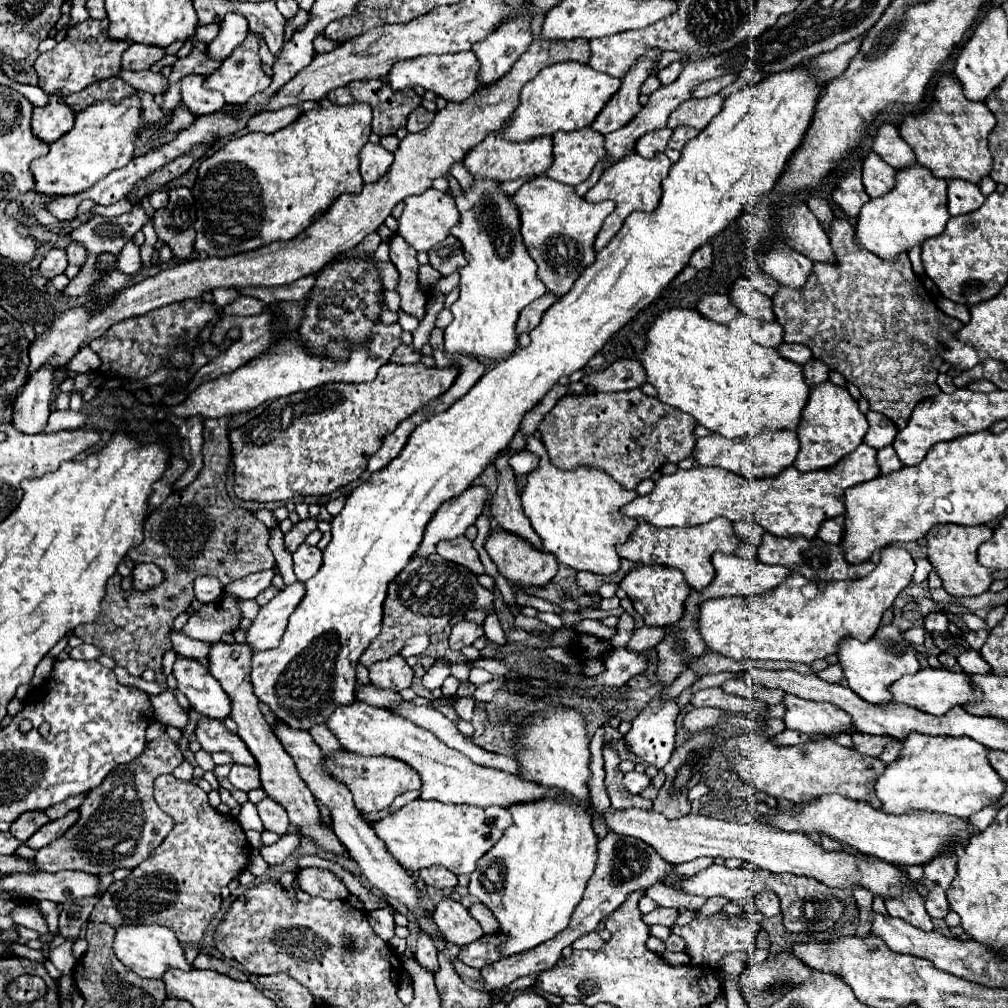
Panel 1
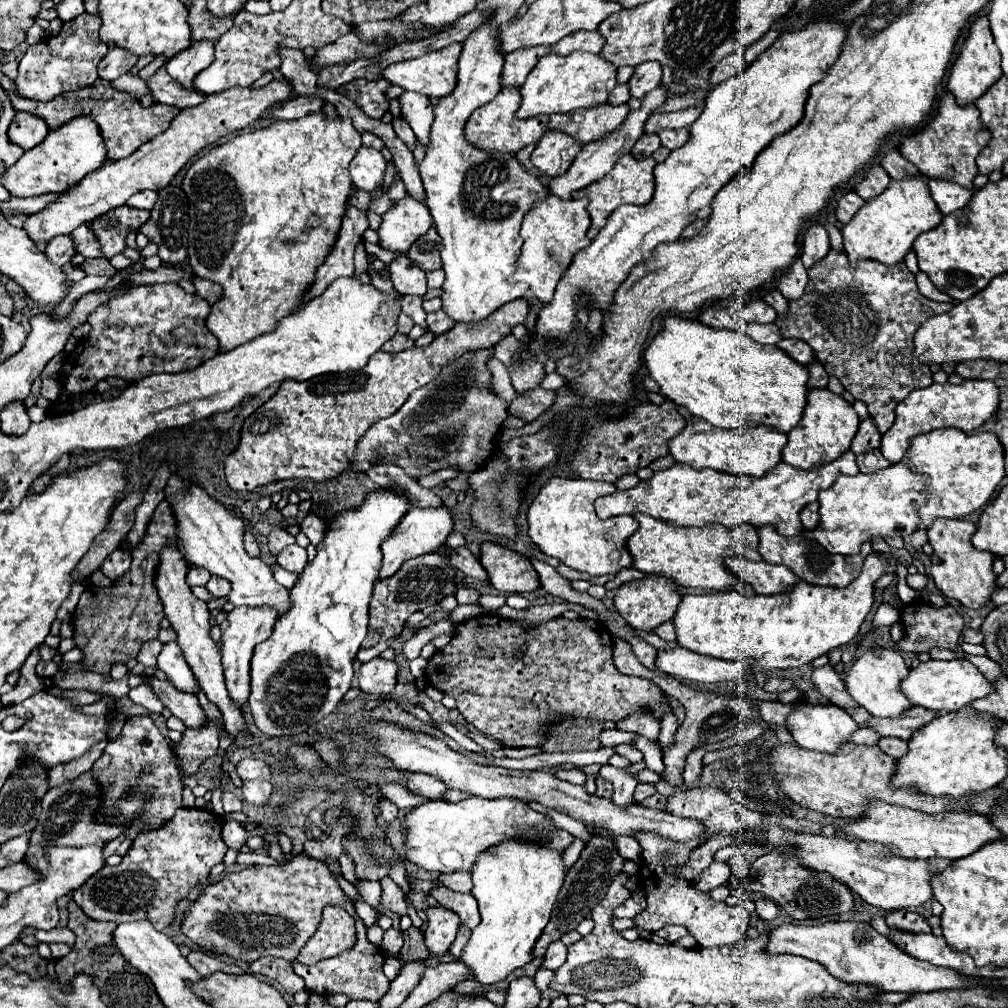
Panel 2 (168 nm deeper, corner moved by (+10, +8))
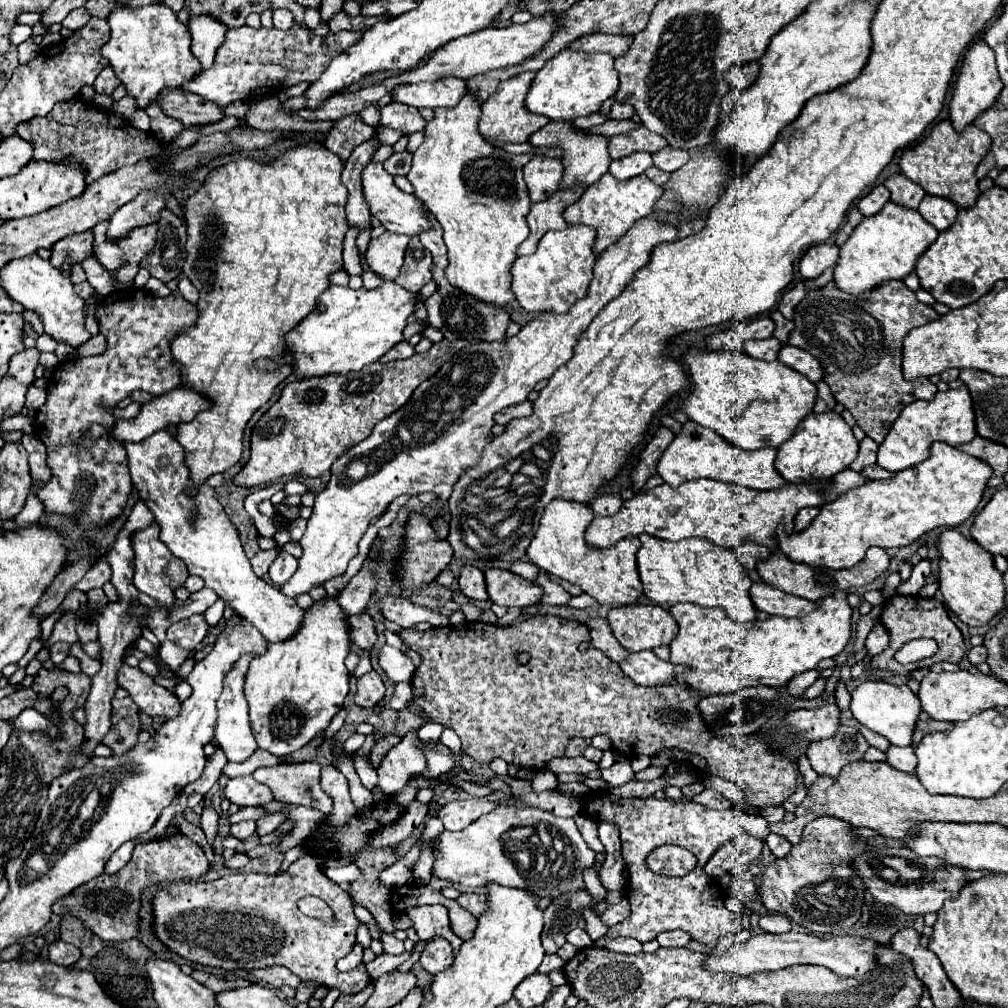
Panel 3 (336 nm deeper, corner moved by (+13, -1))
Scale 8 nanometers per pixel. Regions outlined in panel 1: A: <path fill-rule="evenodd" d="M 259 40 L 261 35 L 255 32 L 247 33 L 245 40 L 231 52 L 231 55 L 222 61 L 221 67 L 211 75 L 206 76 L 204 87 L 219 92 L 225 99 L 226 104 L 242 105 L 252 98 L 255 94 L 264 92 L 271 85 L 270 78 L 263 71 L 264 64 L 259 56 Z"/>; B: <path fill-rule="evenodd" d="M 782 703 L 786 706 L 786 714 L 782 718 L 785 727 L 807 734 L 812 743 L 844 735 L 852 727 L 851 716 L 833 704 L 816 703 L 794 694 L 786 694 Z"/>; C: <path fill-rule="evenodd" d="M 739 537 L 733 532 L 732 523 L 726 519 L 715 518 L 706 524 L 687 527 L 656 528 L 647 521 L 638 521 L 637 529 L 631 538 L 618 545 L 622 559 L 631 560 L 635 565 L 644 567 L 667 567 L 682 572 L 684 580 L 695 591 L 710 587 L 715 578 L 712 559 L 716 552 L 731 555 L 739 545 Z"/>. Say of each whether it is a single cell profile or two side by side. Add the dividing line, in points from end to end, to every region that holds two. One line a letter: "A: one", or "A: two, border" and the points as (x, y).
A: one
B: one
C: one

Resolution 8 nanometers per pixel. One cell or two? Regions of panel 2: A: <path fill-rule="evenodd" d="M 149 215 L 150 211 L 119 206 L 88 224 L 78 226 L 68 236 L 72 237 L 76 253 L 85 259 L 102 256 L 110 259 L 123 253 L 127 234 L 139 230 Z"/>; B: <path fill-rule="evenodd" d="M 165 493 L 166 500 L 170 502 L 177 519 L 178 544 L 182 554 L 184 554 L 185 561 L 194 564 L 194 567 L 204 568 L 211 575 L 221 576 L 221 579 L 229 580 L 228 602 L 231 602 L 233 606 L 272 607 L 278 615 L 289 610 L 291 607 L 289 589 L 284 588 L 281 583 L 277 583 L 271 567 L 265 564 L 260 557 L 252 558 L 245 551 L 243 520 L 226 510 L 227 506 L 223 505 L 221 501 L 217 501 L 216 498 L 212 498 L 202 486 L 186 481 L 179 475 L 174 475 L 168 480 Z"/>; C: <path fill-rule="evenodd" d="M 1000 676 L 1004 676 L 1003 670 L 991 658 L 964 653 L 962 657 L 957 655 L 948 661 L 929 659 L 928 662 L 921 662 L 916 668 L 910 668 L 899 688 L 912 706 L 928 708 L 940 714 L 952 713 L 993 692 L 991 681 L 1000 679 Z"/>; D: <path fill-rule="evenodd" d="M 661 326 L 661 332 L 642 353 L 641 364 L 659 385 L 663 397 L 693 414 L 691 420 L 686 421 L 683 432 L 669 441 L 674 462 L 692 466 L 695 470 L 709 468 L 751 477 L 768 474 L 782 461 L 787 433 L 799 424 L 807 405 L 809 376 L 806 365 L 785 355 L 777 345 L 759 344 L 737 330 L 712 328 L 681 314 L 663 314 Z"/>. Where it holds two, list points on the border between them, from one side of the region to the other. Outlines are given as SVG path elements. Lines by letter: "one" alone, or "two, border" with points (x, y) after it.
A: two, border (88, 224), (96, 240), (103, 255)
B: one
C: two, border (962, 656), (976, 668), (990, 681)
D: two, border (693, 417), (701, 417), (716, 427), (727, 429), (761, 424), (774, 427), (786, 433)

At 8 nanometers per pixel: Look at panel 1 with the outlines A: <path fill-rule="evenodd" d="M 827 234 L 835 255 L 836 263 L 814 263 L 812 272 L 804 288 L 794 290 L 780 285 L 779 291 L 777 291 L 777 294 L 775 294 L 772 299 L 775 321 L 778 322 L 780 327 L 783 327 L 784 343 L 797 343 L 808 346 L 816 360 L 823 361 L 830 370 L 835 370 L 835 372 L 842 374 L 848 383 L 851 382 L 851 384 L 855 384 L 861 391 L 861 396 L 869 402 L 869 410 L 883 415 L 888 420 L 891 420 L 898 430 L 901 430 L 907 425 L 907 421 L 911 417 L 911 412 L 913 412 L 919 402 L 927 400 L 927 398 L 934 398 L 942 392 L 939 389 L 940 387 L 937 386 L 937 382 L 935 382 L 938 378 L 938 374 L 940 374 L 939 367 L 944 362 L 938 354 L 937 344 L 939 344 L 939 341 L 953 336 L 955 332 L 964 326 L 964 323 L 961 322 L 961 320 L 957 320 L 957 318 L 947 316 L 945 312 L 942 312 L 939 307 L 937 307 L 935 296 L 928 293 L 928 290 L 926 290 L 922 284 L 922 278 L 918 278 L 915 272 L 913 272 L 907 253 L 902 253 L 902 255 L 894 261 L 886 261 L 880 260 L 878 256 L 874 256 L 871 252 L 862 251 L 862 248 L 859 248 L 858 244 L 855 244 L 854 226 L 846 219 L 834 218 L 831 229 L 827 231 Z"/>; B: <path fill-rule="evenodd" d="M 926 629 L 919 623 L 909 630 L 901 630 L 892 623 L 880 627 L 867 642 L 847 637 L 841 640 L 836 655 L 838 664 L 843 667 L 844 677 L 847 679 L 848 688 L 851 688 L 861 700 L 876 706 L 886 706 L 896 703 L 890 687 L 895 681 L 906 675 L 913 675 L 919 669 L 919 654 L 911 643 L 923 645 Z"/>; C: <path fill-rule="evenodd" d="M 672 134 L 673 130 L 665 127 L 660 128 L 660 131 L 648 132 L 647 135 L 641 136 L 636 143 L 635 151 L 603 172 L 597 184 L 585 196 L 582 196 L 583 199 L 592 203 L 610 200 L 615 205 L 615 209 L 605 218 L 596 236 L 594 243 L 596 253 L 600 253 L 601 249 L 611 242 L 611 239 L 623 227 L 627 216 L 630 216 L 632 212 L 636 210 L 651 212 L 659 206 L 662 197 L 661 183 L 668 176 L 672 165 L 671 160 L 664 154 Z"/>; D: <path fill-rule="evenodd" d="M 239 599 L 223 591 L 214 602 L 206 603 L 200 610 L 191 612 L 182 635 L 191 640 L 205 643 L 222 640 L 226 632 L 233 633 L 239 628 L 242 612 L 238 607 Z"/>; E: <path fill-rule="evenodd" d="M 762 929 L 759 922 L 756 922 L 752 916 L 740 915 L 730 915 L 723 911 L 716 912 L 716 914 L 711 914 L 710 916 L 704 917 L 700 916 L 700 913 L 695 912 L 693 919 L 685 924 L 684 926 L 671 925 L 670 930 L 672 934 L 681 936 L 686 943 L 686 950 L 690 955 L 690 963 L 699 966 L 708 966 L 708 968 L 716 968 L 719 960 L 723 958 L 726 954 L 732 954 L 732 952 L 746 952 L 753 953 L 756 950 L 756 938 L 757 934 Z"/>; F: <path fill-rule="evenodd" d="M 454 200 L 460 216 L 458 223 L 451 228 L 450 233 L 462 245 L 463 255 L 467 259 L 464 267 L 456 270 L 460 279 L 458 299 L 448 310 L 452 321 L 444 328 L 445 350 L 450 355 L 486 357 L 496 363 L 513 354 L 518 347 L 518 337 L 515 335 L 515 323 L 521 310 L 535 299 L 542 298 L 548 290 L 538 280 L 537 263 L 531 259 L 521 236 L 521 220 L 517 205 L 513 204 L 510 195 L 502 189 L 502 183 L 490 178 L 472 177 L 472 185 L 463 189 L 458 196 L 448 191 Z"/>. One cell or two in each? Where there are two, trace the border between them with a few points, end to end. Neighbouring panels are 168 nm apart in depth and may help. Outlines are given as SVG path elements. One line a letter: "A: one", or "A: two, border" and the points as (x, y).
A: one
B: one
C: two, border (635, 150), (644, 158), (652, 158), (658, 152), (663, 152)
D: one
E: one
F: one

